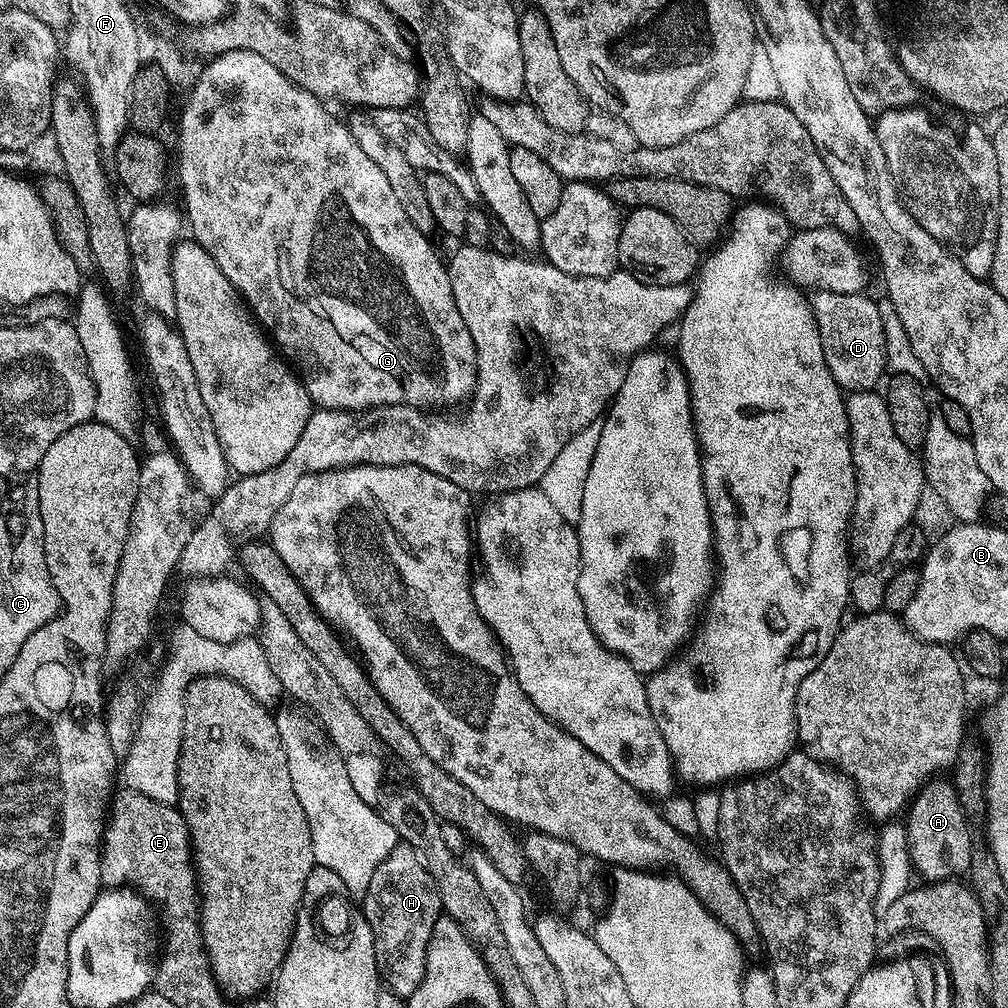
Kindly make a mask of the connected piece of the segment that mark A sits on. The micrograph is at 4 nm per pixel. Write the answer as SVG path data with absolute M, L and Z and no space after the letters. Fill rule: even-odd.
M932 778L921 784L907 809L906 827L912 849L912 867L919 875L921 872L928 882L956 878L967 873L974 851L974 833L968 827L964 807L960 805L953 781L940 779L944 778Z

